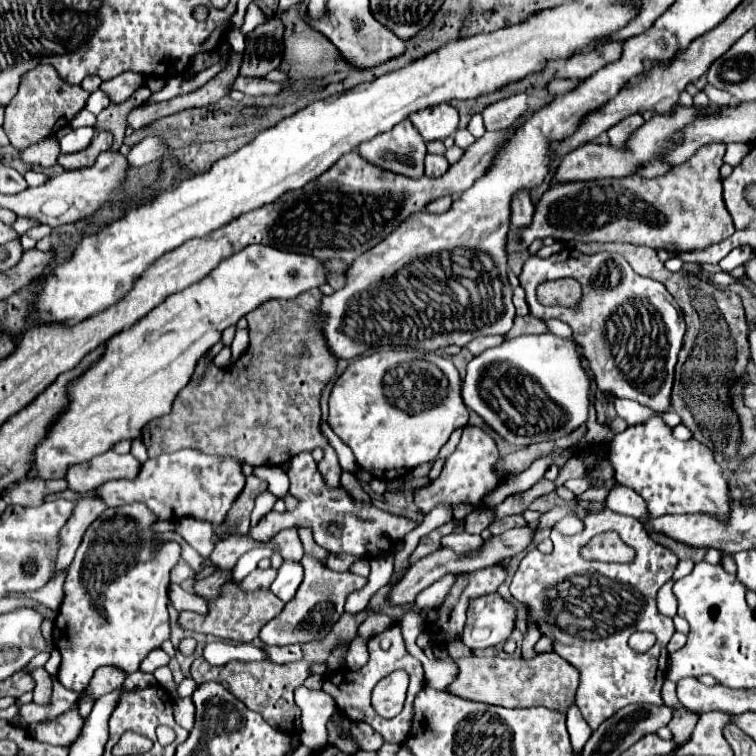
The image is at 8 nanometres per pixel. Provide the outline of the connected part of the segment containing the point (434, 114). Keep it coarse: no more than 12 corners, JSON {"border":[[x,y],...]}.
{"border":[[451,104],[419,110],[409,120],[425,142],[457,130]]}

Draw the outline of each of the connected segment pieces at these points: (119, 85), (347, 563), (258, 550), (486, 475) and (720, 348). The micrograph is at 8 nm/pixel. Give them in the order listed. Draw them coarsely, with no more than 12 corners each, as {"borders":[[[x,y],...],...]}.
{"borders":[[[123,72],[99,86],[113,104],[129,100],[145,76]],[[327,554],[327,568],[345,572],[365,556]],[[255,547],[242,555],[232,570],[240,581],[271,559],[269,548]],[[479,426],[441,474],[413,490],[427,514],[441,504],[485,506],[503,484],[499,450]],[[647,246],[619,252],[669,290],[687,332],[671,406],[693,440],[733,460],[743,442],[731,384],[751,358],[739,294],[669,272]]]}

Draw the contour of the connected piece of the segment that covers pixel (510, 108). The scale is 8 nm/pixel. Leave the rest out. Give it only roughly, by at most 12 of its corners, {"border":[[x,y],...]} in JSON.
{"border":[[527,94],[503,98],[483,110],[487,130],[505,130],[527,112]]}

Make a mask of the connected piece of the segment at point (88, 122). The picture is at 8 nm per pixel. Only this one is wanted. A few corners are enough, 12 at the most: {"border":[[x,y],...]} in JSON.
{"border":[[84,108],[70,125],[73,129],[90,126],[95,129],[96,116]]}

